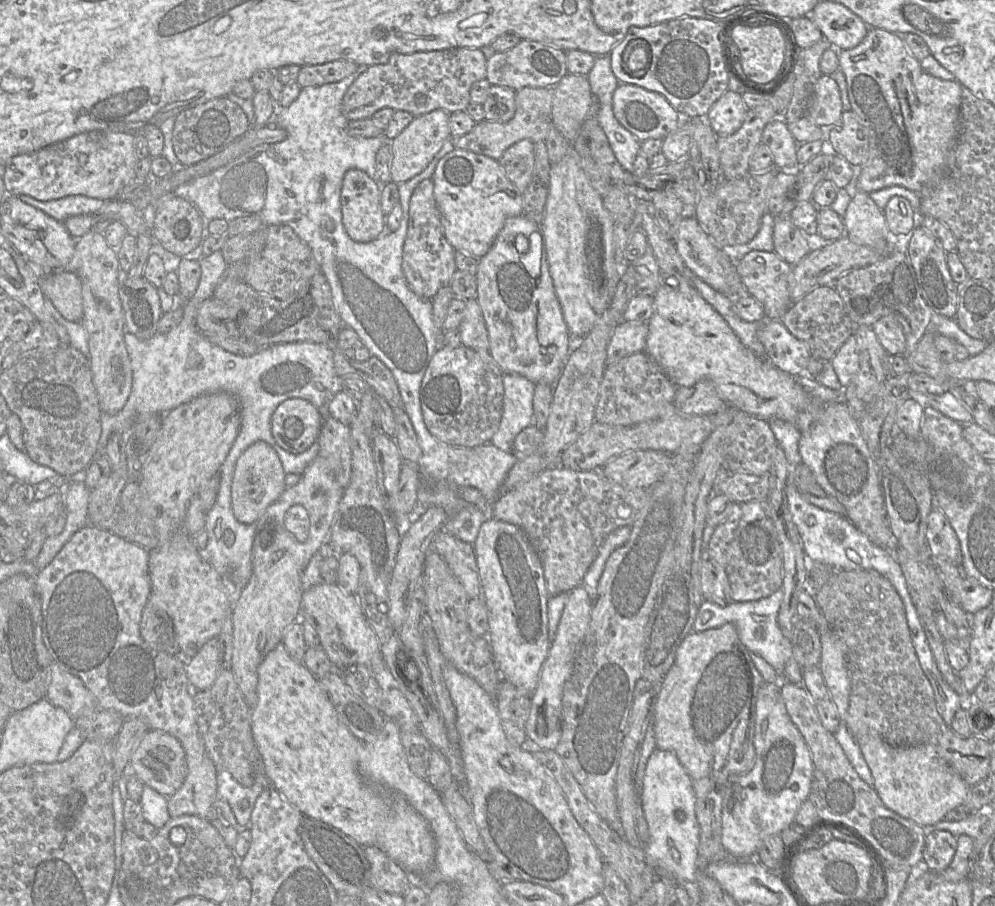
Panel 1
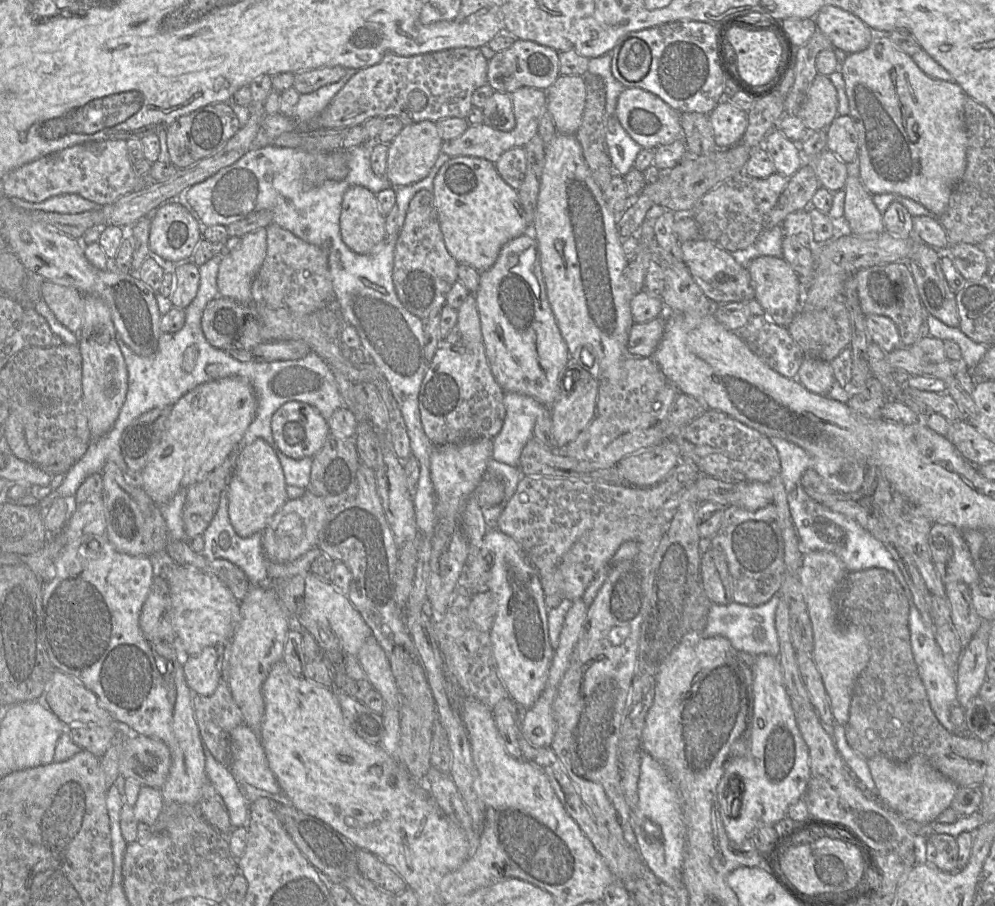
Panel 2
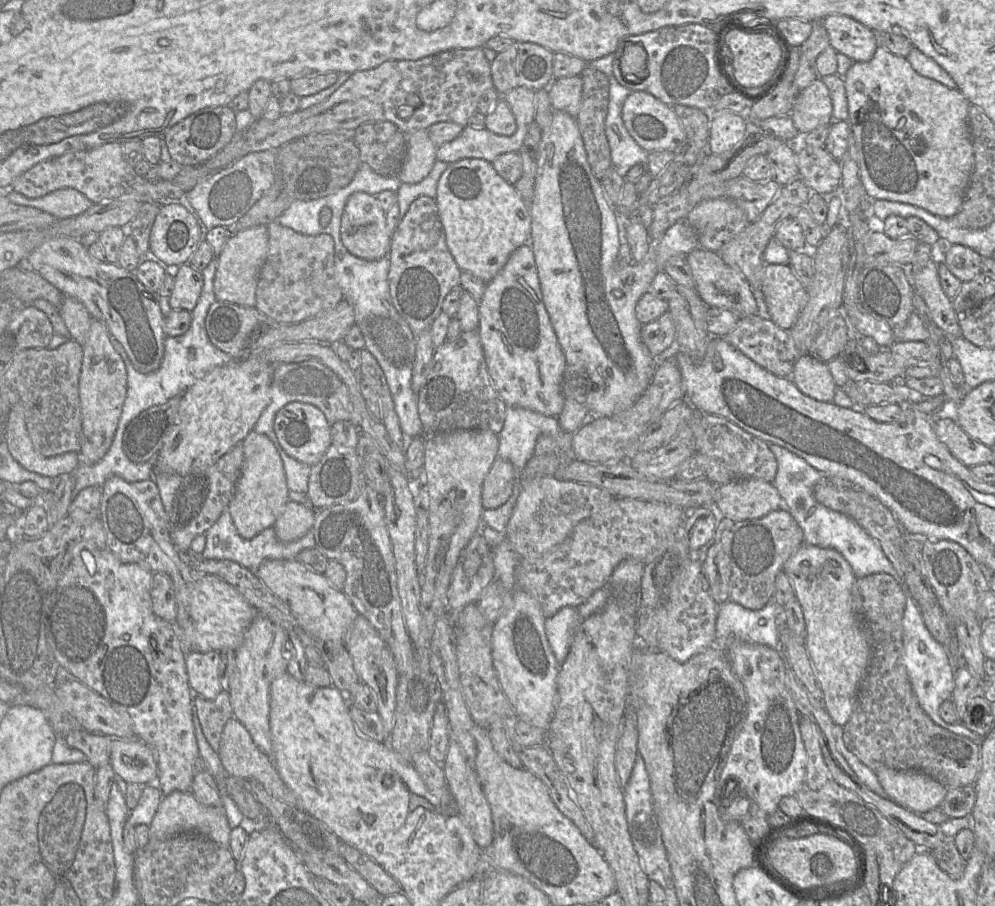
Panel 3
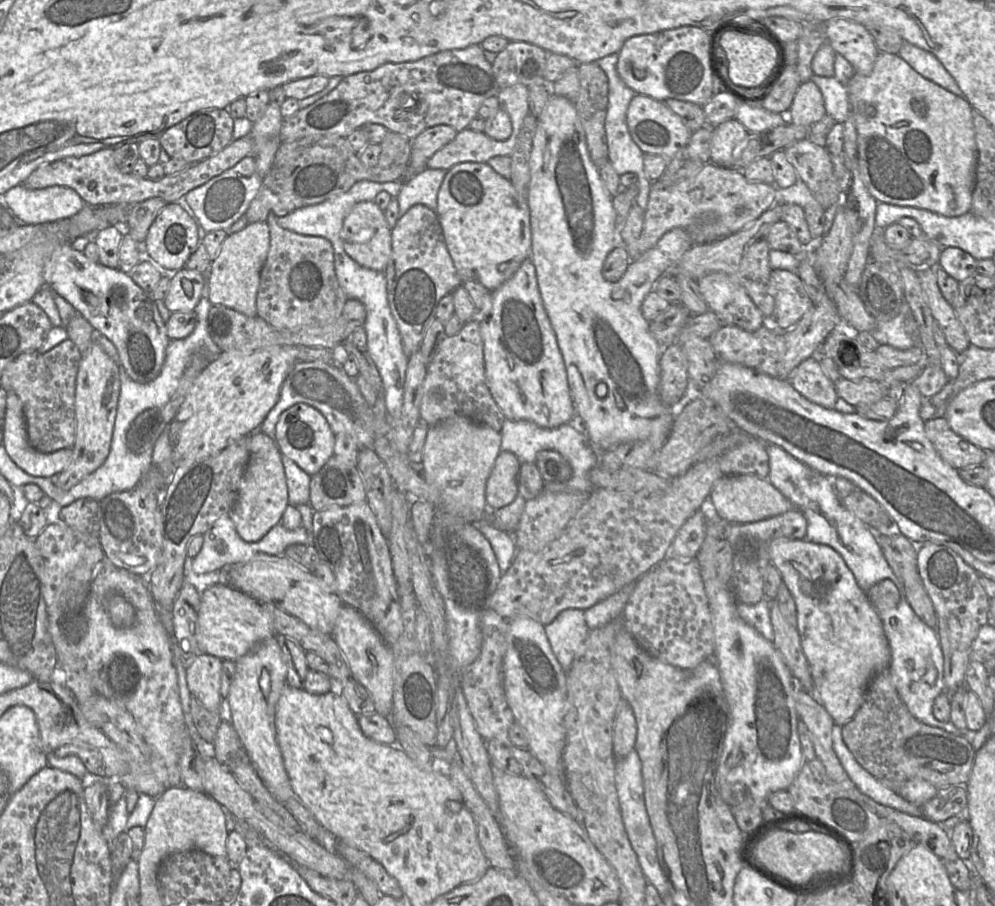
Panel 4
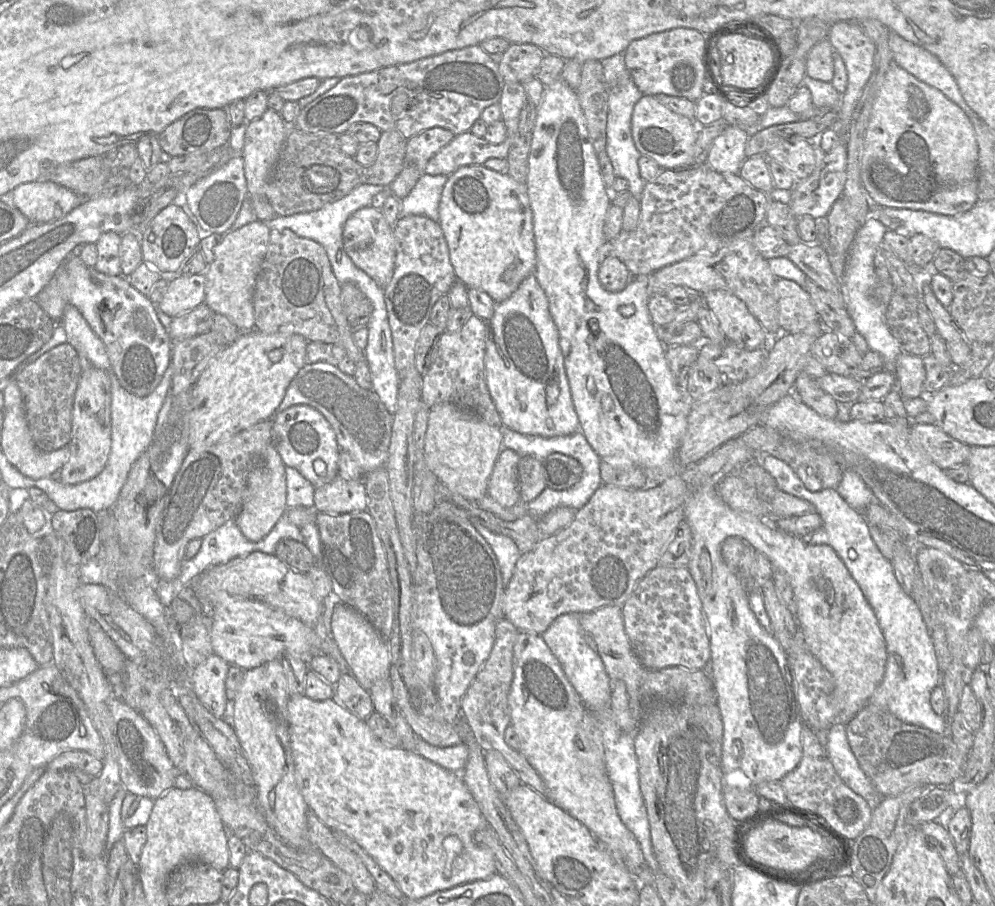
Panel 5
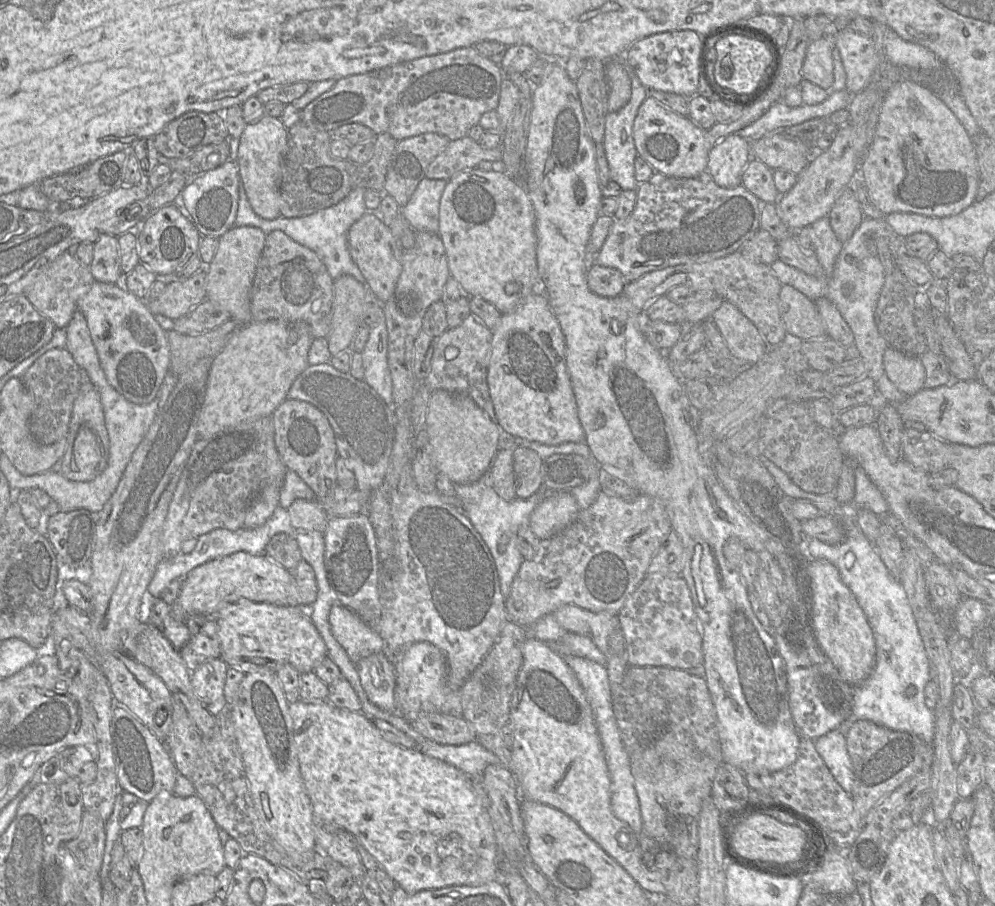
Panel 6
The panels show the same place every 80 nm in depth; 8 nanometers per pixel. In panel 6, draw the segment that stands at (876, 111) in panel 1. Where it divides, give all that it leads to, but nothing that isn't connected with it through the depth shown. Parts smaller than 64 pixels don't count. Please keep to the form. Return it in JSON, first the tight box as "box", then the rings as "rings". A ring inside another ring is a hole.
{"box":[860,81,979,216],"rings":[[[913,81],[897,82],[885,93],[860,170],[871,200],[884,215],[906,212],[953,216],[976,201],[979,187],[971,136],[936,93]]]}

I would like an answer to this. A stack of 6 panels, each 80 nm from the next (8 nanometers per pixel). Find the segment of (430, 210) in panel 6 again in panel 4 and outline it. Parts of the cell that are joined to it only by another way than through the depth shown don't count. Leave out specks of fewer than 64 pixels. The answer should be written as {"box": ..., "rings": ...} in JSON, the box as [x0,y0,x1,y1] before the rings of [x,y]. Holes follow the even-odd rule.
{"box":[396,168,448,215],"rings":[[[424,168],[409,180],[404,180],[396,199],[399,202],[399,215],[416,204],[422,204],[436,212],[438,192],[448,171]]]}

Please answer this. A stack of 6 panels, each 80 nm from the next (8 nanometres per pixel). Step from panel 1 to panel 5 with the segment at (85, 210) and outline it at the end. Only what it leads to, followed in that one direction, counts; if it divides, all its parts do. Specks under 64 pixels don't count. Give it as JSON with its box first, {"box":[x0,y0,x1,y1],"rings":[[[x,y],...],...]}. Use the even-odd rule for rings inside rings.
{"box":[13,181,86,223],"rings":[[[31,181],[16,186],[13,204],[31,223],[60,218],[79,206],[86,197],[51,181]]]}

